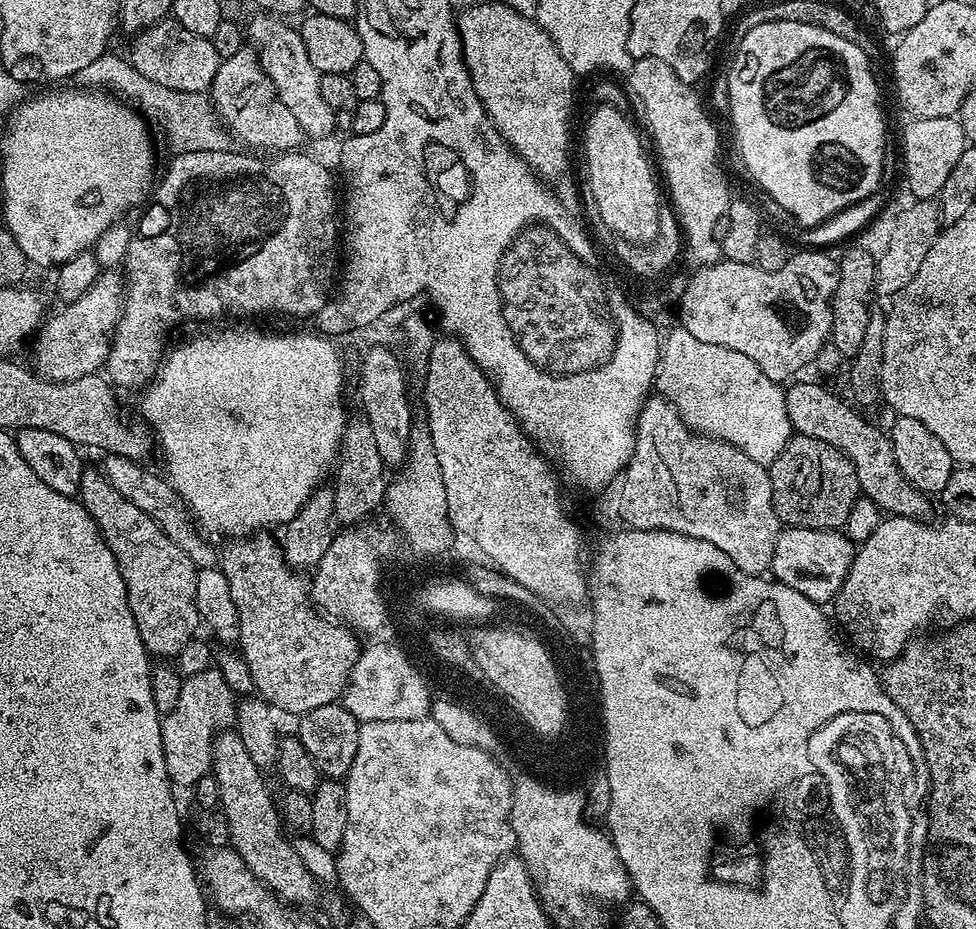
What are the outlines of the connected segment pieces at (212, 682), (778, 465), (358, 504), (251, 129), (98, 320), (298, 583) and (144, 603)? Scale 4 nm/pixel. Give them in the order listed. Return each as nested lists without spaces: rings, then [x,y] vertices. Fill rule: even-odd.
[[[208,666],[193,676],[184,676],[182,694],[178,694],[178,704],[174,706],[174,710],[163,713],[160,722],[166,770],[177,789],[191,789],[200,778],[211,773],[212,743],[216,741],[219,733],[233,727],[237,703],[236,693],[214,666]]]
[[[793,435],[784,448],[784,454],[768,468],[772,505],[781,525],[790,528],[843,529],[846,514],[850,514],[850,506],[854,506],[859,495],[859,484],[856,483],[856,476],[850,476],[850,470],[826,470],[826,445],[826,442],[812,436]],[[820,466],[824,470],[818,470]],[[796,488],[808,512],[796,512]]]
[[[353,415],[349,419],[348,427],[344,429],[344,441],[340,443],[340,455],[338,463],[334,468],[334,506],[335,519],[342,522],[344,526],[356,526],[361,523],[363,516],[368,516],[376,507],[383,505],[386,500],[386,493],[390,483],[389,477],[384,477],[386,467],[380,454],[378,454],[377,443],[374,442],[374,433],[370,430],[370,422],[363,415]]]
[[[243,46],[230,58],[221,60],[218,74],[210,89],[210,99],[215,115],[237,141],[249,144],[249,149],[269,148],[269,153],[283,154],[296,150],[306,140],[302,128],[285,103],[275,92],[270,78],[264,73],[260,60],[251,47]]]
[[[104,270],[96,284],[82,298],[74,302],[64,304],[61,312],[56,312],[40,326],[34,339],[31,341],[32,364],[37,376],[42,376],[46,380],[52,380],[56,384],[70,382],[74,378],[86,378],[97,375],[105,363],[108,349],[110,347],[110,337],[116,331],[116,323],[120,320],[120,315],[124,309],[124,293],[126,291],[126,280],[119,271]]]
[[[253,534],[247,538],[236,538],[222,548],[222,555],[218,560],[218,567],[224,572],[227,582],[230,584],[231,597],[234,598],[234,606],[238,612],[238,630],[240,638],[238,641],[238,652],[242,659],[246,662],[246,666],[250,670],[250,678],[254,678],[254,686],[261,700],[271,704],[277,713],[289,712],[293,718],[299,718],[305,712],[310,710],[318,710],[318,706],[326,706],[327,704],[335,704],[343,697],[344,687],[348,685],[350,674],[354,670],[354,662],[360,657],[362,644],[359,644],[357,633],[348,625],[337,622],[335,619],[329,618],[327,615],[321,614],[314,607],[312,597],[310,595],[310,584],[307,579],[303,580],[301,573],[297,569],[284,560],[283,550],[278,543],[277,537],[268,536],[272,534]]]
[[[85,467],[80,479],[78,499],[90,514],[90,518],[94,518],[110,554],[114,554],[114,562],[118,562],[118,570],[126,586],[128,605],[134,614],[138,634],[142,634],[142,642],[149,657],[168,658],[164,656],[178,655],[191,642],[196,627],[200,628],[202,624],[198,607],[195,605],[196,573],[198,571],[196,565],[190,562],[190,558],[186,558],[186,554],[182,554],[182,550],[178,550],[178,546],[174,546],[174,542],[170,542],[170,538],[166,538],[166,534],[156,525],[154,518],[150,518],[150,514],[138,510],[134,502],[122,498],[122,494],[118,494],[118,490],[110,486],[110,482],[99,467]]]

